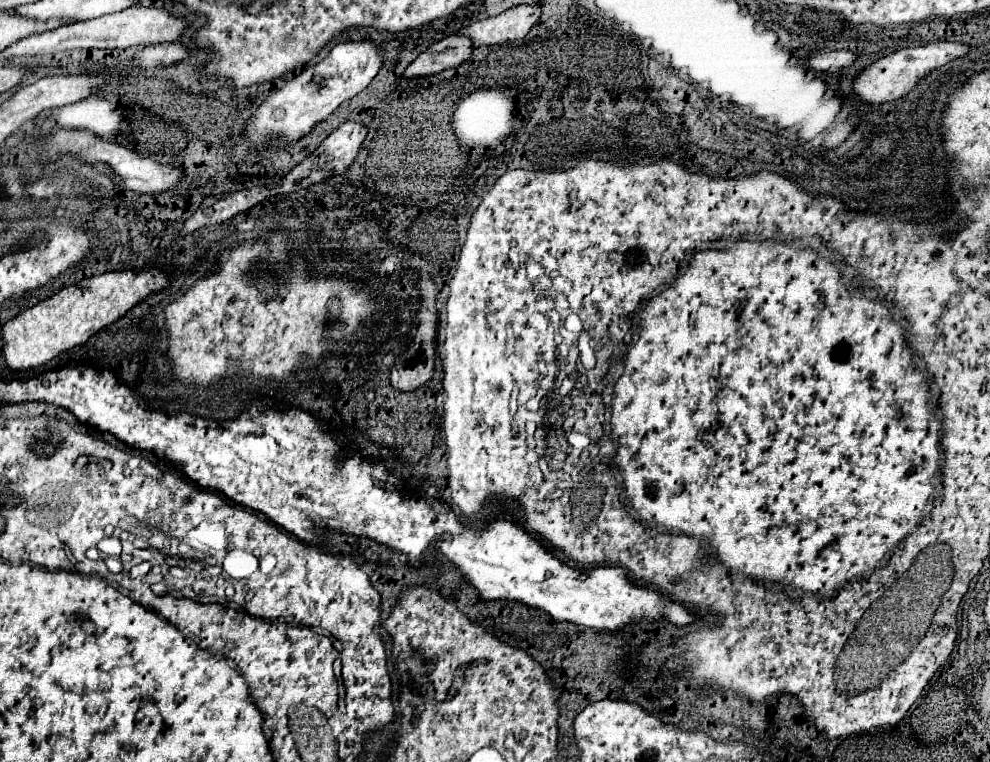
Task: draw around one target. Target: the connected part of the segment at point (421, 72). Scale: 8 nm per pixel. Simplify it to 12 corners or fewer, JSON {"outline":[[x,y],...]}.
{"outline":[[446,36],[408,64],[402,78],[432,76],[460,66],[470,40]]}

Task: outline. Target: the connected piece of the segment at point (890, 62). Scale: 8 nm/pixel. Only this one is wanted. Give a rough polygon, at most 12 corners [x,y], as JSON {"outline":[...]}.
{"outline":[[934,42],[892,52],[854,76],[866,104],[908,94],[924,74],[968,54]]}

